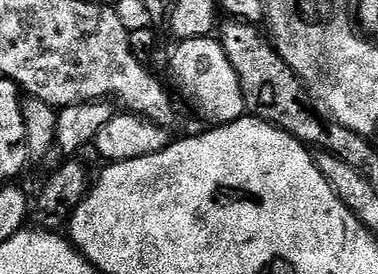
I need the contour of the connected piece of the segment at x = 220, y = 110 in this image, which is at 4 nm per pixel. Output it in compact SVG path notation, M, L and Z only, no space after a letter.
M215 37L195 38L179 43L172 54L172 82L180 94L212 126L224 126L245 117L246 107L238 76L226 60L226 52Z

